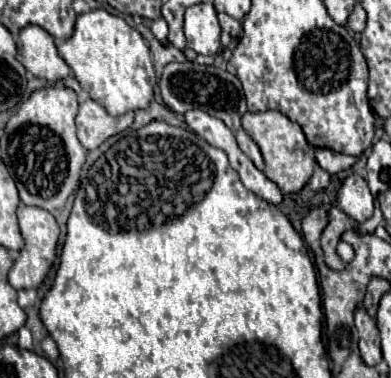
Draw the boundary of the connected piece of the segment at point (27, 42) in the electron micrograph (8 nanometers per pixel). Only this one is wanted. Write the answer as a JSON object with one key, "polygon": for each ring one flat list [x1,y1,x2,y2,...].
{"polygon":[[24,26,16,36,16,46,18,46,18,54,16,54,18,62,22,62,24,68,28,72,32,72,34,76,44,78,48,82,58,82,70,74,68,64,60,58,58,50,54,46,54,38,46,30,42,30,40,26]]}

